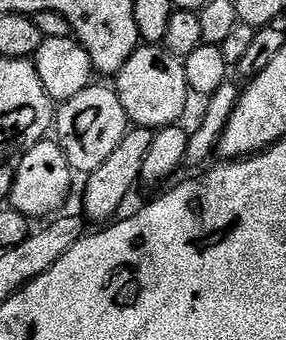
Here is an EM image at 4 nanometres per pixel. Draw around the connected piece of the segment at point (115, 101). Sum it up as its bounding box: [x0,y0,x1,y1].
[56,86,128,174]

